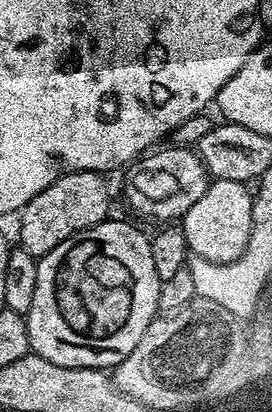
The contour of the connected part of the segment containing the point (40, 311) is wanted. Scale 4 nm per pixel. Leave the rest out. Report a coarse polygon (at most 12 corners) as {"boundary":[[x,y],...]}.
{"boundary":[[108,218],[38,260],[33,355],[110,370],[162,279],[150,236]]}

